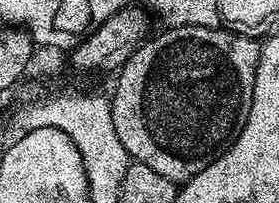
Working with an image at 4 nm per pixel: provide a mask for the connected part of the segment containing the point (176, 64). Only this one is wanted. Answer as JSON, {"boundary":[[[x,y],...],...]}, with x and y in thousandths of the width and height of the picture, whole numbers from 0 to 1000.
{"boundary":[[[602,133],[573,158],[573,172],[545,167],[523,207],[502,217],[477,261],[477,281],[462,281],[448,325],[427,335],[419,355],[427,394],[412,409],[412,468],[394,473],[405,611],[419,635],[423,675],[434,675],[434,709],[448,714],[448,734],[459,739],[466,778],[480,798],[534,813],[534,833],[577,852],[577,872],[606,872],[606,892],[652,911],[670,887],[706,872],[706,852],[720,852],[720,833],[763,813],[763,793],[778,793],[778,773],[803,764],[849,695],[864,635],[885,611],[892,537],[907,498],[907,399],[914,394],[914,345],[928,315],[935,212],[925,187],[803,153],[796,133]]]}

